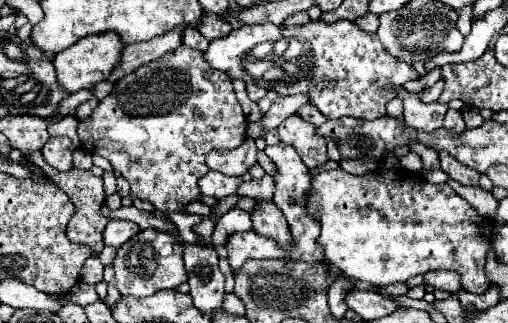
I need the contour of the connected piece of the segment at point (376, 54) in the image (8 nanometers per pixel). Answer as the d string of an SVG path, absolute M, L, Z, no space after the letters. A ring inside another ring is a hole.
M309 21L303 25L303 41L311 43L313 71L305 79L289 83L289 95L307 95L309 103L329 119L339 119L345 115L355 119L383 117L385 105L397 95L393 87L401 87L409 79L419 79L419 73L413 65L393 57L377 39L377 35L361 31L351 21Z

